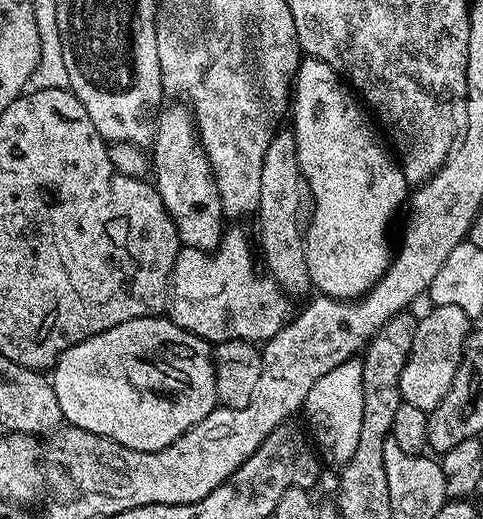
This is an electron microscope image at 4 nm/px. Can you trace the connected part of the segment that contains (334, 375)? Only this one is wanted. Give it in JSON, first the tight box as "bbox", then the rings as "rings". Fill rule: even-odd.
{"bbox":[303,356,364,469],"rings":[[[362,356],[342,362],[309,389],[303,415],[307,417],[312,440],[322,462],[341,469],[353,457],[360,440],[361,420],[364,416],[364,367]]]}

